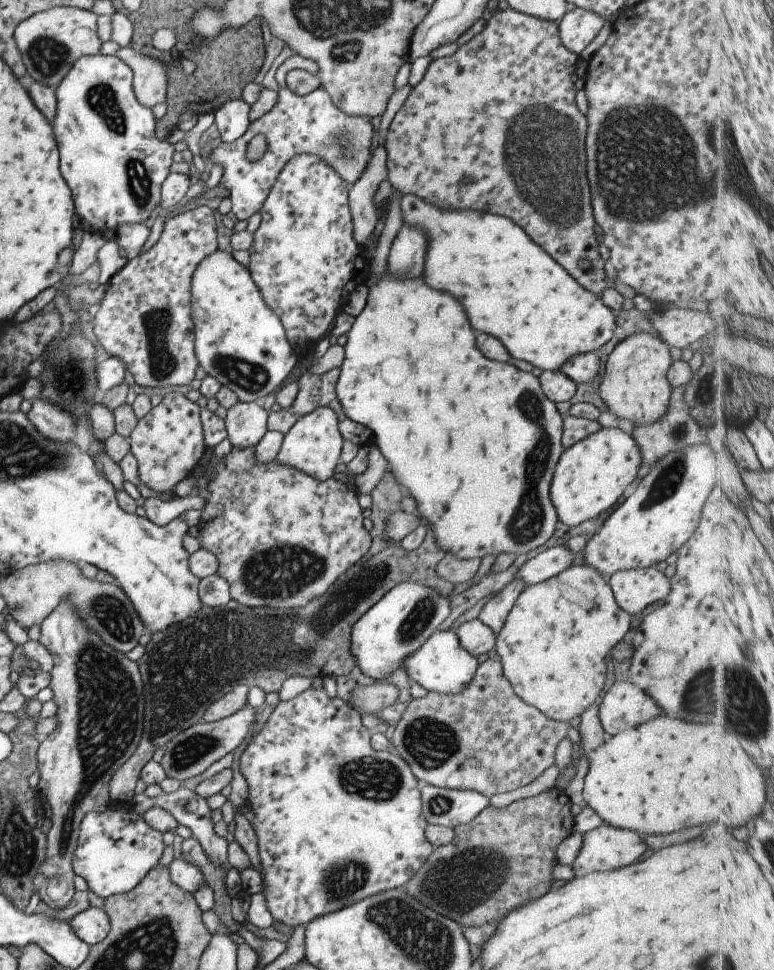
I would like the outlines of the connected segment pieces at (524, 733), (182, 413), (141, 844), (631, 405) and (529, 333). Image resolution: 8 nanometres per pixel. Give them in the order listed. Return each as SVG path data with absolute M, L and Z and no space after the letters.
M497 656L494 657L494 660L488 659L484 663L478 665L474 678L460 694L441 695L440 693L427 693L425 696L412 699L404 710L404 713L402 713L402 717L398 724L391 728L389 737L394 743L396 750L398 750L398 754L411 768L416 780L424 780L428 785L435 787L462 790L470 789L479 792L490 799L494 794L510 792L511 790L516 790L516 788L528 786L528 784L534 782L546 768L550 768L550 766L555 763L557 744L567 736L568 728L569 726L567 723L548 718L548 715L540 712L536 707L526 704L526 702L516 694L516 691L512 688L512 684L510 684L508 679L504 676L502 663Z
M177 392L165 394L158 406L139 418L128 439L141 481L150 490L162 494L174 491L178 482L191 475L192 468L200 462L208 448L204 440L201 408L186 395Z
M130 802L111 804L100 813L86 814L79 828L77 843L72 859L75 874L87 882L89 890L104 899L132 890L157 866L164 854L162 833L148 826Z
M652 330L637 332L614 347L606 360L606 372L599 384L600 398L614 416L628 420L636 428L653 425L665 418L673 391L666 378L674 362L669 349Z
M404 194L400 200L403 224L422 228L430 234L430 252L426 250L424 280L440 292L458 298L468 314L470 326L478 332L498 338L511 358L526 360L544 371L558 370L575 354L597 351L616 328L616 315L600 297L588 292L560 264L546 254L513 220L502 215L476 212L474 209L447 209L433 205L416 194Z

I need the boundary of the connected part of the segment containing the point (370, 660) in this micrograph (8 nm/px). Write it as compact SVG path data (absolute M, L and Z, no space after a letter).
M408 581L392 587L351 628L351 653L358 668L376 681L388 678L392 672L403 666L405 658L416 652L436 631L447 625L450 611L449 598L441 597L434 589L423 584Z

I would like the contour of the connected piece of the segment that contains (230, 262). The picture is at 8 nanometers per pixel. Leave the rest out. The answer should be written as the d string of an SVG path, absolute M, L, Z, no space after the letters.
M216 249L204 257L191 278L191 319L195 326L195 355L204 374L215 378L221 386L233 390L244 403L261 402L278 391L299 358L287 341L283 322L267 306L250 271L232 257L232 253Z

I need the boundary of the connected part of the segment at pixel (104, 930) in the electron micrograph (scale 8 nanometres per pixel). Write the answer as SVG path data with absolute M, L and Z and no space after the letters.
M88 907L87 910L75 915L69 921L69 925L76 936L89 945L102 942L111 929L106 911L93 907Z

